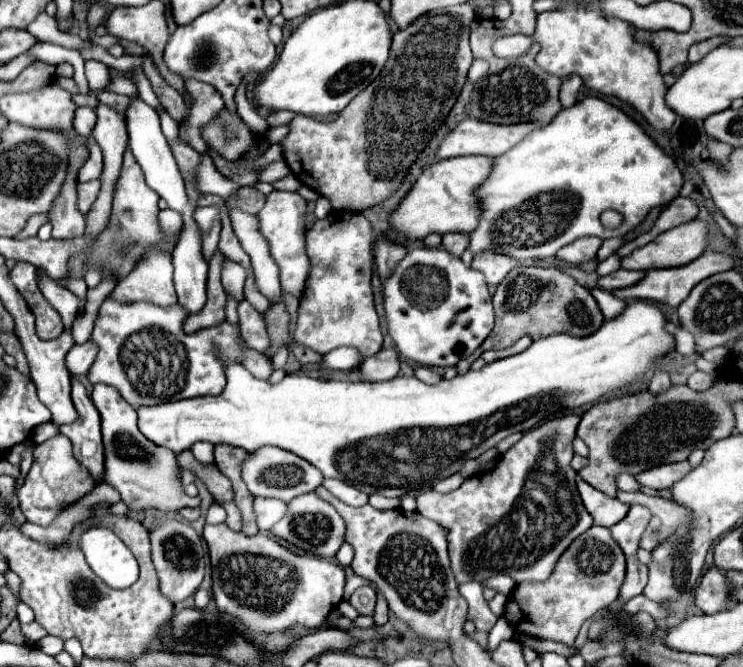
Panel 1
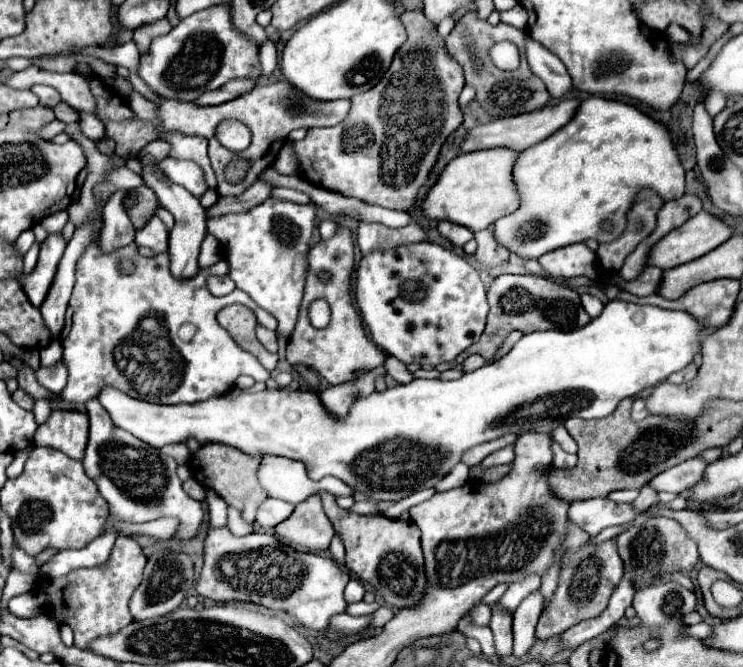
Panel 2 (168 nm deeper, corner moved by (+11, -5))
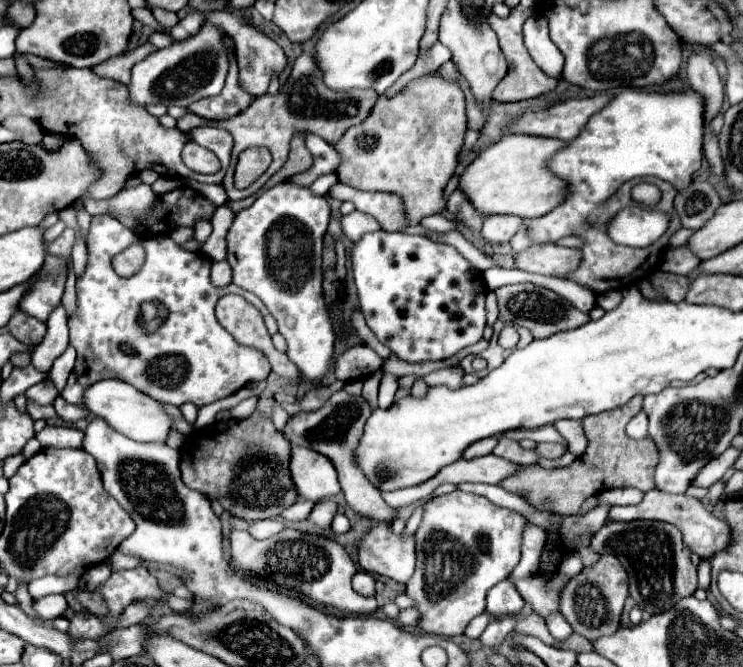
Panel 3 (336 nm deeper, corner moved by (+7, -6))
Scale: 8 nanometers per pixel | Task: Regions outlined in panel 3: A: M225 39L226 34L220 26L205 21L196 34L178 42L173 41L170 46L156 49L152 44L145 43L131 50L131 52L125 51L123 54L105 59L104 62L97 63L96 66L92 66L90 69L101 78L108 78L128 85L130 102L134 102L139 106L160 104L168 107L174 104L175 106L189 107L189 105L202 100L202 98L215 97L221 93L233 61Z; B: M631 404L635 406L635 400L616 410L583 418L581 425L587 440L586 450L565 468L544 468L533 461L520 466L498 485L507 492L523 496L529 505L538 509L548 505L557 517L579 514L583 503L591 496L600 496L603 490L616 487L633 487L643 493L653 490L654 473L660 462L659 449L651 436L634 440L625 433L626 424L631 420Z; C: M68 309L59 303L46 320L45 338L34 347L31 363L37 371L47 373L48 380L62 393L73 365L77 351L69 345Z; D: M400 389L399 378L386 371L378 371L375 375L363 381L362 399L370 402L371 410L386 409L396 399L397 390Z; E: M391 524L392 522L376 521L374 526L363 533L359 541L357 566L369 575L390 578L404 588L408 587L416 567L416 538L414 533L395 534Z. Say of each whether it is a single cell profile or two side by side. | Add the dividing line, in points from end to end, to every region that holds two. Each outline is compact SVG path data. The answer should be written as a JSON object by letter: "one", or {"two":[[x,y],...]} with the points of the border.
{"A":{"two":[[156,49],[142,58],[130,70],[128,85]]},"B":"one","C":{"two":[[70,345],[52,362],[48,373]]},"D":{"two":[[382,371],[377,387],[378,407]]},"E":"one"}

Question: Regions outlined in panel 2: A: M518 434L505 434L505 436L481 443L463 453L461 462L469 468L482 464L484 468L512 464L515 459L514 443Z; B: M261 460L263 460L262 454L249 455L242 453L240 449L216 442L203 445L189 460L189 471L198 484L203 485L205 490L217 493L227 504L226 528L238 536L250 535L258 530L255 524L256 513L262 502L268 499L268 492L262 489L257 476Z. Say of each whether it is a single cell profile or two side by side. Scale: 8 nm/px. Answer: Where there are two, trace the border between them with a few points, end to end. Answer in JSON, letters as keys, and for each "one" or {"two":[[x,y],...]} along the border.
{"A":{"two":[[513,444],[511,443],[494,450],[482,463]]},"B":{"two":[[228,508],[233,506],[246,521],[254,523]]}}

